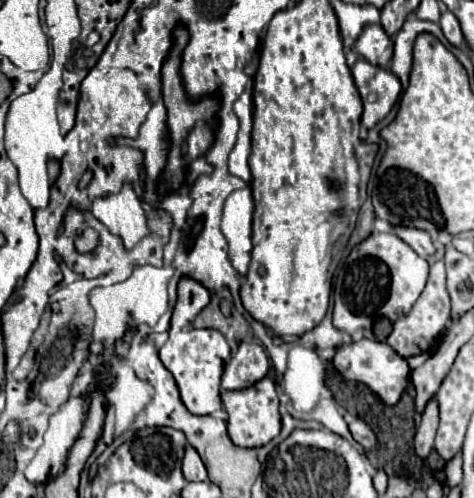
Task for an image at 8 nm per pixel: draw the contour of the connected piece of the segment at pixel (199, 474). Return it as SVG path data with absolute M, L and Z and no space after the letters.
M193 446L185 448L185 458L183 458L183 476L187 482L199 482L207 480L207 470L205 464L201 462L197 450Z

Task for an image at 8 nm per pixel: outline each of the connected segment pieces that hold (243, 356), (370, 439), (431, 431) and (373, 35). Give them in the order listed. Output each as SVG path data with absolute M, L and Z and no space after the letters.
M241 342L237 354L225 364L221 386L225 390L245 390L269 374L269 356L255 342Z
M355 418L351 424L349 424L349 430L353 434L353 438L365 448L365 450L373 450L377 446L377 438L375 438L375 432L365 424L365 420L361 418Z
M431 400L421 416L421 426L417 428L415 434L415 450L419 454L419 458L427 460L427 456L433 450L433 440L435 440L435 432L437 432L437 422L439 422L439 412L437 412L437 402Z
M369 24L355 42L353 50L359 52L371 64L389 68L393 58L393 38L383 30L381 24Z

